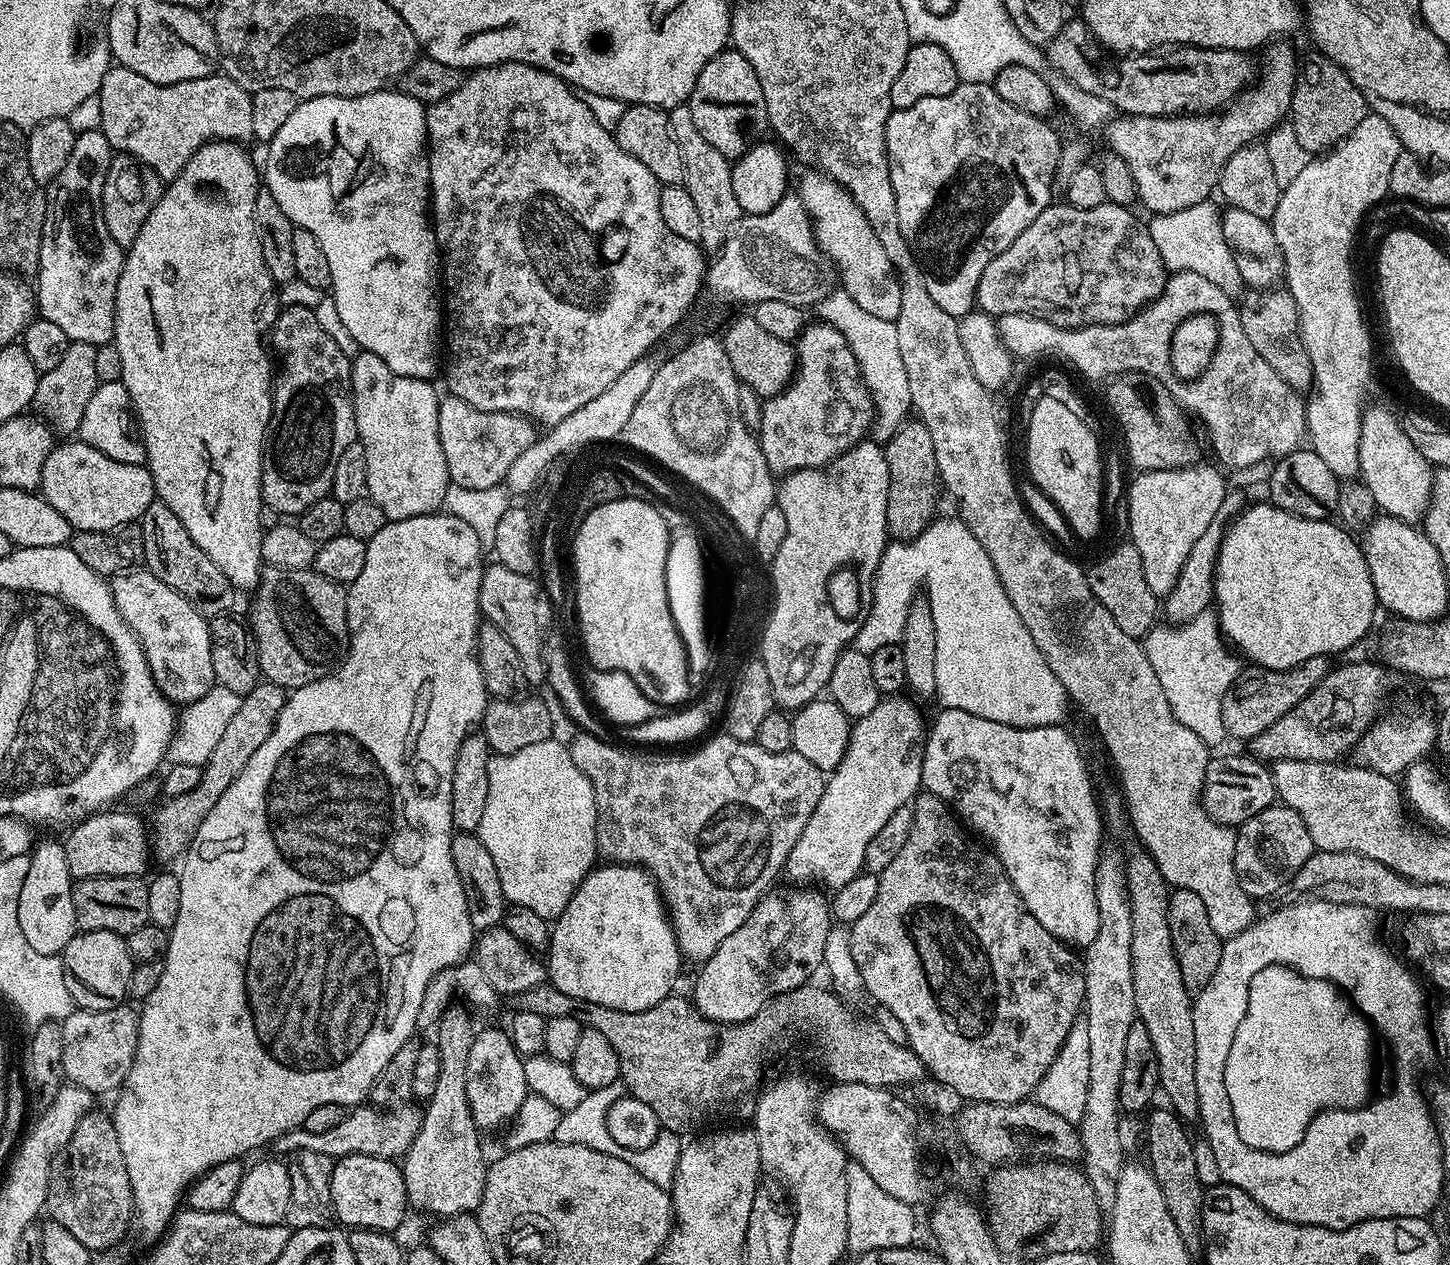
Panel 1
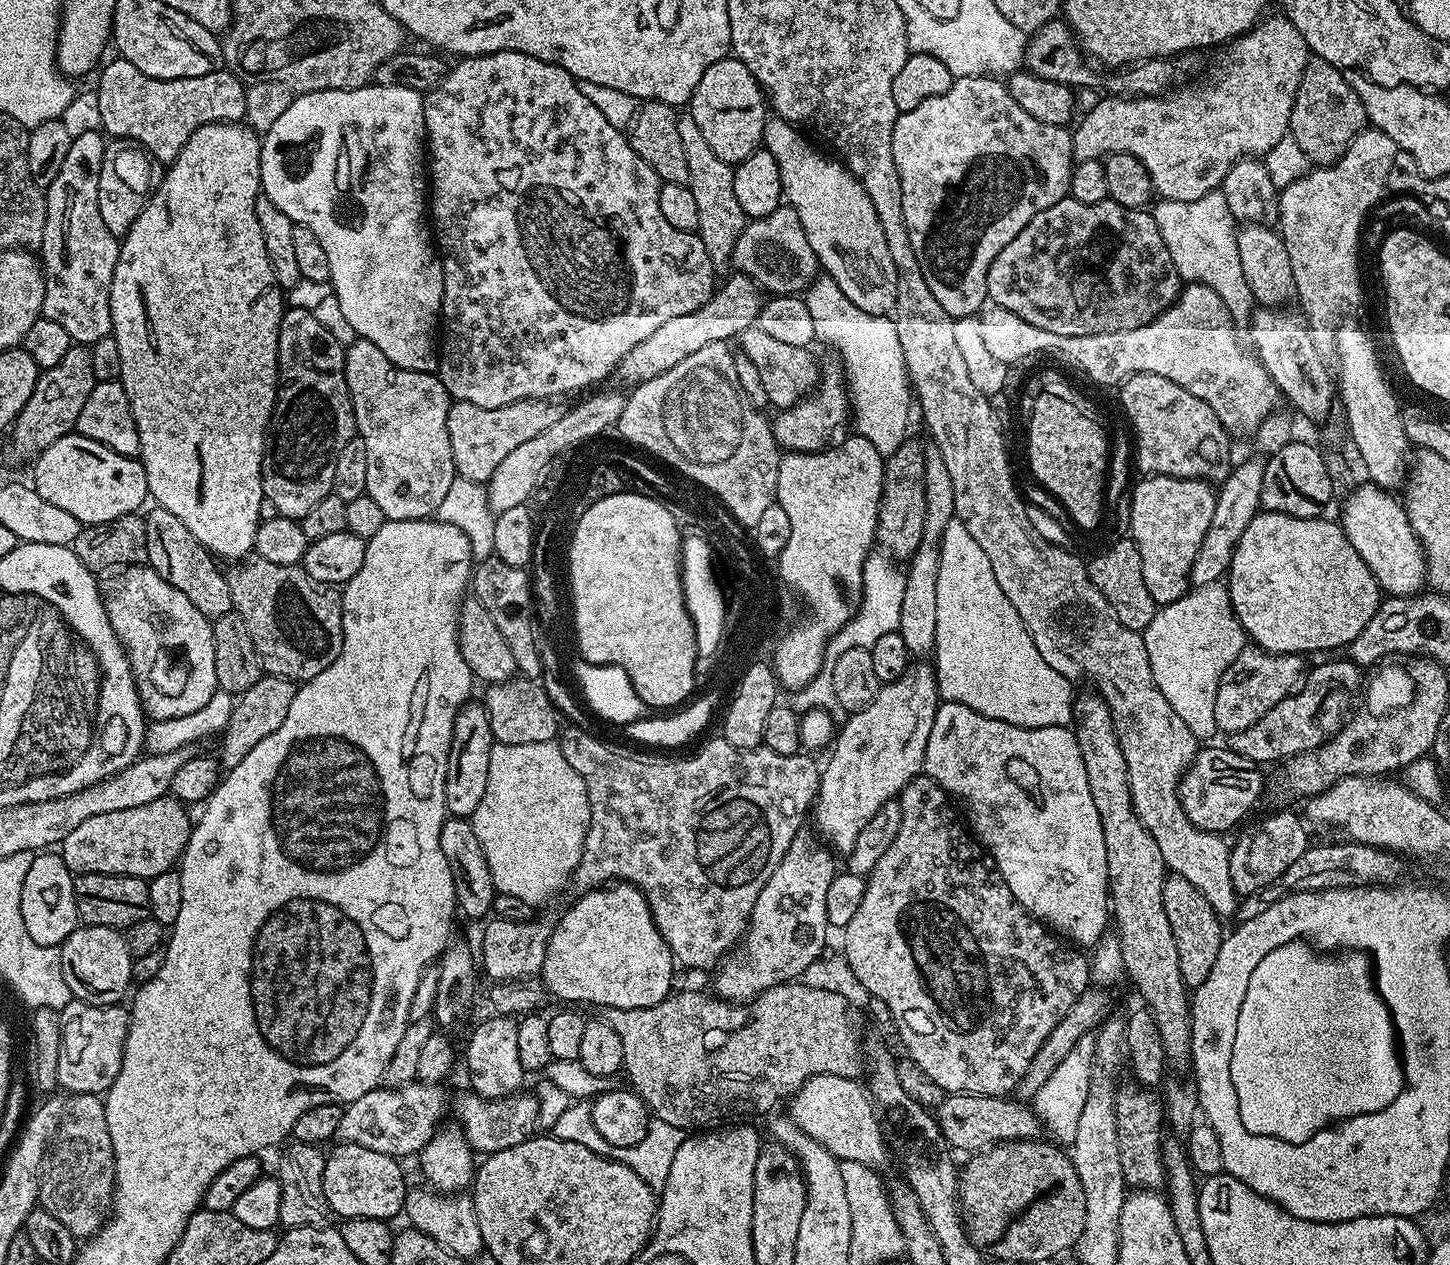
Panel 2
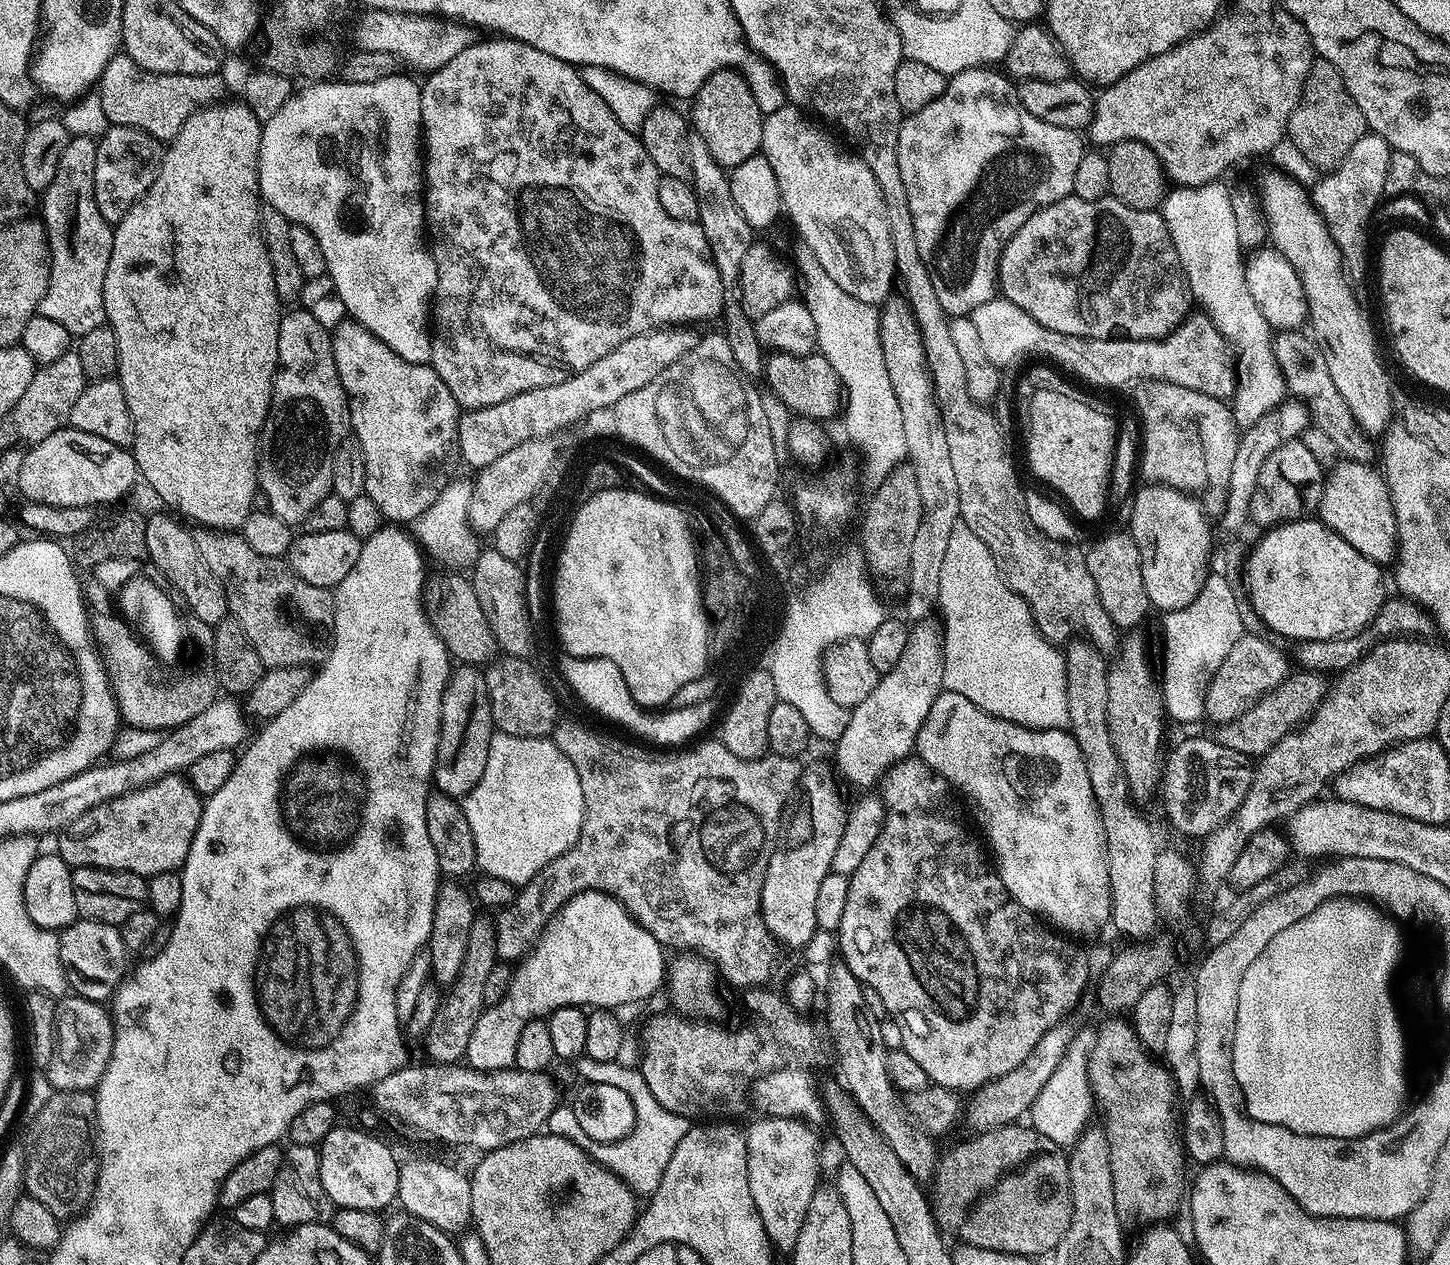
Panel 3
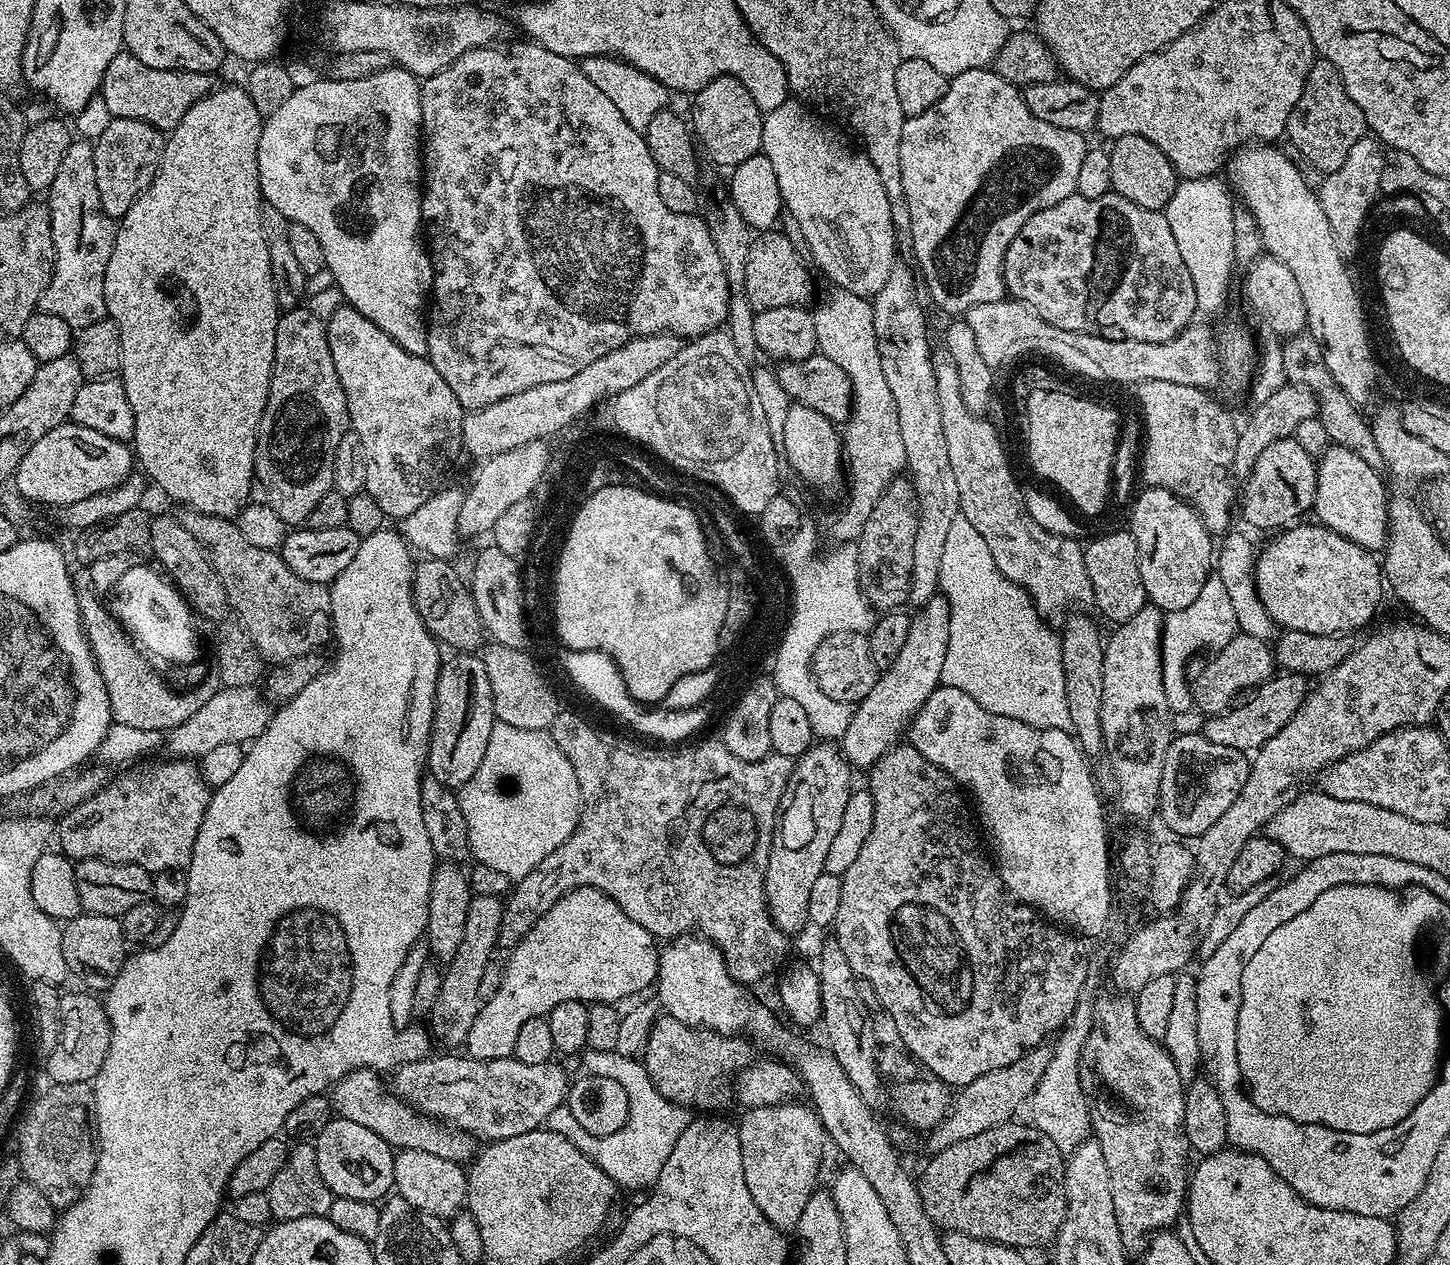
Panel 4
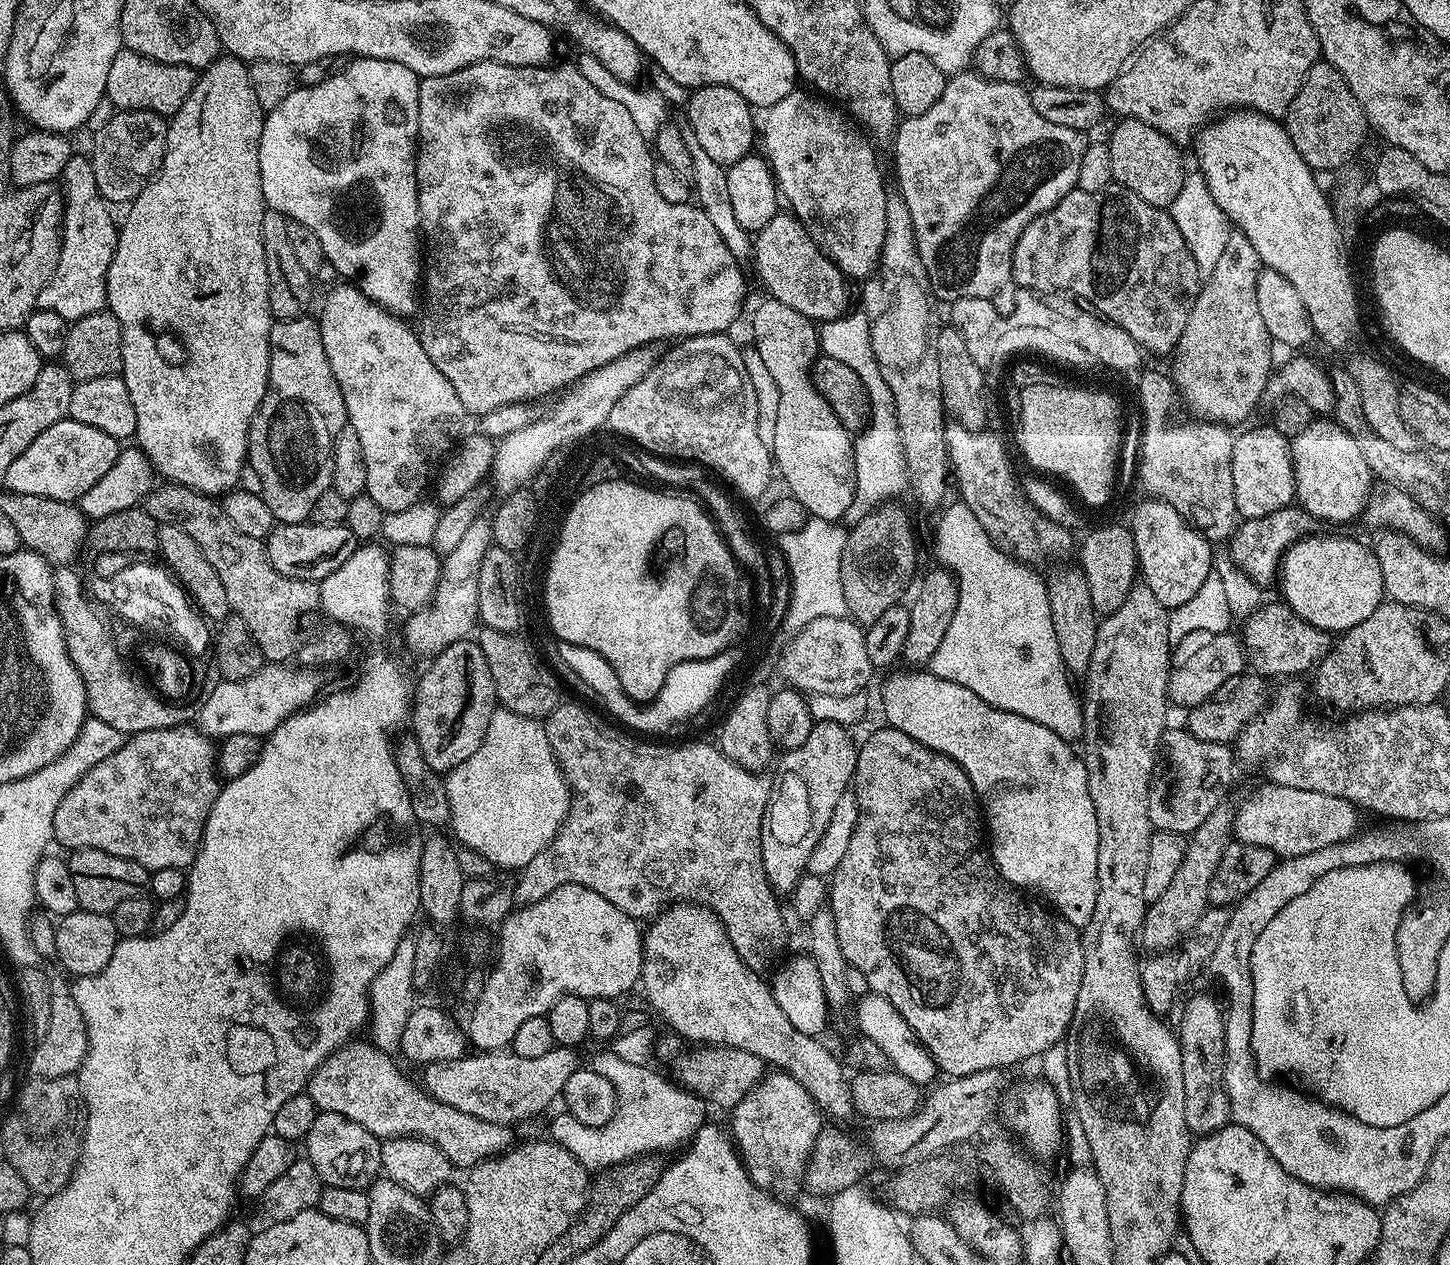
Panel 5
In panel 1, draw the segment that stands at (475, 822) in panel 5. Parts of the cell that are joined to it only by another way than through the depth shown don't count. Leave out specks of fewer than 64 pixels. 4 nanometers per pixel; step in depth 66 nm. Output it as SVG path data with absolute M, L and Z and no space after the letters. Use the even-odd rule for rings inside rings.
M554 739L543 740L514 754L489 755L486 810L478 835L482 846L490 850L494 866L498 866L505 901L512 906L526 906L547 922L555 922L598 860L594 790L586 774L574 766L565 745Z

